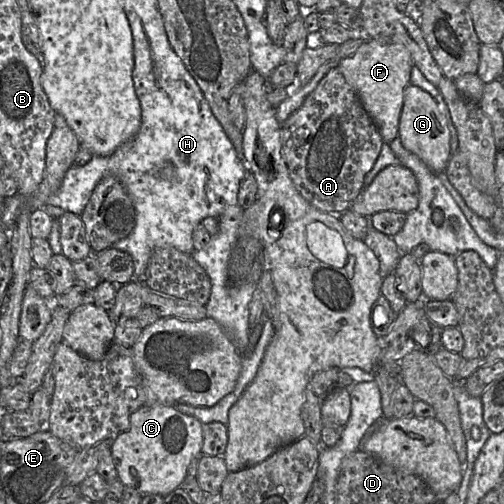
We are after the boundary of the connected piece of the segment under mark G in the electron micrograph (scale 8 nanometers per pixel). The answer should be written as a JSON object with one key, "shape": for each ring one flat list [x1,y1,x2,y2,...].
{"shape":[[408,85,404,91,399,138,403,147,419,157,434,173,445,171,452,156,447,119,434,98,418,86]]}

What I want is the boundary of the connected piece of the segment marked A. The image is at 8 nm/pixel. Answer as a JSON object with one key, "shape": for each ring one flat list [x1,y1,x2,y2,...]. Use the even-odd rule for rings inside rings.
{"shape":[[337,66,320,81,302,105,280,124,280,142,282,157,297,191,315,208,337,215,349,210,364,189,364,178,373,168,384,143,357,93]]}

